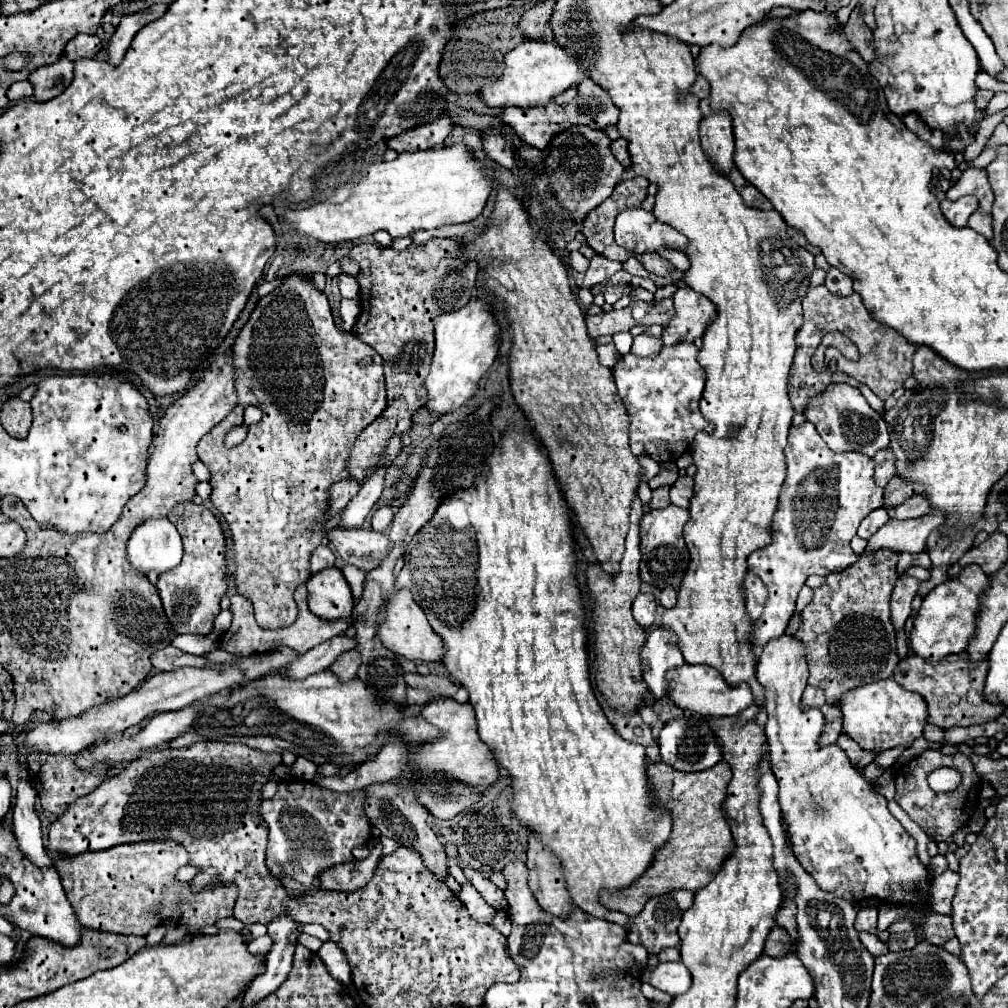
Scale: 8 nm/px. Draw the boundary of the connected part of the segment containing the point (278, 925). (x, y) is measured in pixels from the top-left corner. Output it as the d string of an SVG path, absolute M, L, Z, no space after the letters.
M283 915L281 919L269 923L267 929L273 939L273 949L265 957L265 971L249 983L245 991L245 1003L255 1003L257 999L263 999L265 995L273 993L291 971L293 951L297 945L295 939L301 933L297 929L297 923Z

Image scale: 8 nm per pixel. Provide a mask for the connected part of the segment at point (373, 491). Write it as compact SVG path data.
M381 467L381 471L377 471L377 475L373 475L373 479L369 479L369 483L365 483L365 487L361 487L361 491L349 501L337 527L345 527L345 529L363 527L365 517L381 497L383 479L385 479L385 467Z

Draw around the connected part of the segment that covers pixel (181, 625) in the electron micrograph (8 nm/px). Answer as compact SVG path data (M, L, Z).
M181 503L169 513L169 521L183 537L183 561L163 575L159 575L157 589L163 601L165 613L173 629L183 635L209 635L213 631L213 619L219 615L219 601L227 591L225 583L225 539L215 515L195 503Z

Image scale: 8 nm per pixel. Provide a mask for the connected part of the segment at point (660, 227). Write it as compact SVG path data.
M631 209L617 215L615 223L615 241L631 253L675 249L685 251L689 239L675 231L671 225L655 219L653 211Z

